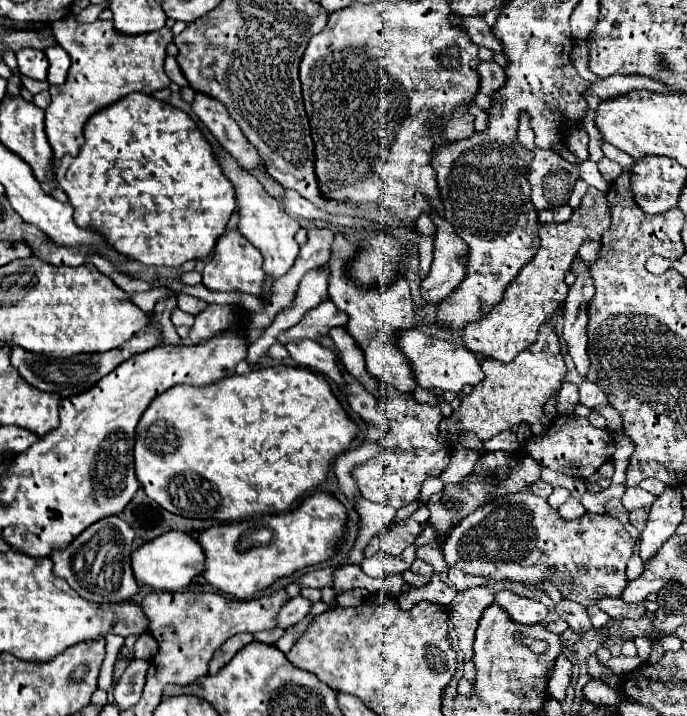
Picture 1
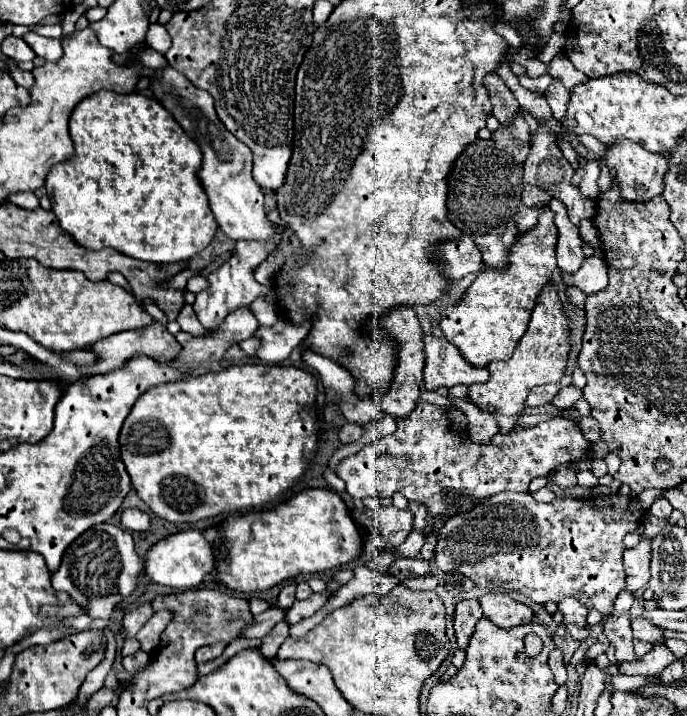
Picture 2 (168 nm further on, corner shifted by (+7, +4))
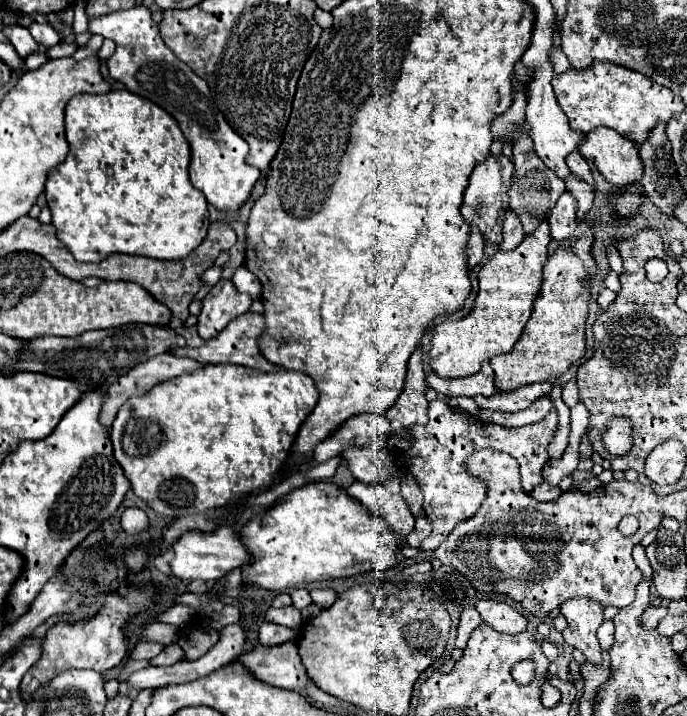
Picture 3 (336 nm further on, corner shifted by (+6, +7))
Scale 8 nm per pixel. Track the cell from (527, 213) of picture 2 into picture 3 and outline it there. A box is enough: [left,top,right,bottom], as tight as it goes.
[502,210,524,250]

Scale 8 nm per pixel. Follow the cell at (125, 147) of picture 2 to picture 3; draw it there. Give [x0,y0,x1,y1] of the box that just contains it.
[46,92,210,262]

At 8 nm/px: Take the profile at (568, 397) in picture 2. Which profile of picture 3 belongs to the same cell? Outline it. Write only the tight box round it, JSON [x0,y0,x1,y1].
[478,396,554,426]

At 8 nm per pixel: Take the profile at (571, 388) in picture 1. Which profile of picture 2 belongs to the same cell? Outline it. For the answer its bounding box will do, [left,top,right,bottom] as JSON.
[527,383,559,407]

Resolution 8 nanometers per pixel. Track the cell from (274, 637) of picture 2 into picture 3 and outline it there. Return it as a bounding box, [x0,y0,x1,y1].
[260,622,294,646]

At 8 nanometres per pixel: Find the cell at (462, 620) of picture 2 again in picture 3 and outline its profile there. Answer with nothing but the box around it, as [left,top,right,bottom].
[456,606,482,648]

